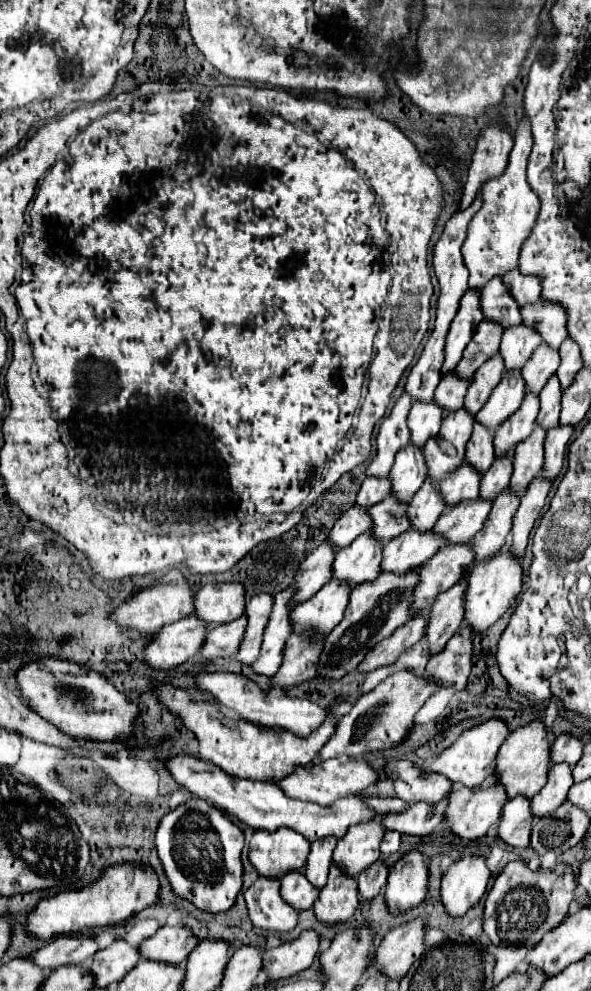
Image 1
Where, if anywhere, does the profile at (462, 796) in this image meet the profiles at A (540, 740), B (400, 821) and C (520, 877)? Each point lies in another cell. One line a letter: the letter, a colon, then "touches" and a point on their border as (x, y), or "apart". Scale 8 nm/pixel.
A: touches (504, 790)
B: touches (443, 814)
C: apart

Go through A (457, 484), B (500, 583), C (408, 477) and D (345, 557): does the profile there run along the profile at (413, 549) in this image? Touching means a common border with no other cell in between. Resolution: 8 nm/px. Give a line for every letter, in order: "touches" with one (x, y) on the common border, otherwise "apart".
A: apart
B: apart
C: apart
D: touches (381, 557)

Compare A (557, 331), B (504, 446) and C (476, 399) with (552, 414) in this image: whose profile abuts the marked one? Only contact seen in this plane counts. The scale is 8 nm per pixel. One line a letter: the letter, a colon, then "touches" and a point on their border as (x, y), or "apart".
A: apart
B: touches (538, 410)
C: apart

